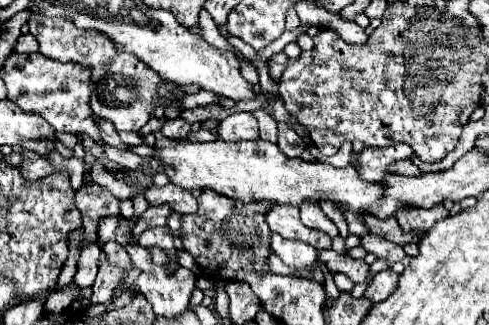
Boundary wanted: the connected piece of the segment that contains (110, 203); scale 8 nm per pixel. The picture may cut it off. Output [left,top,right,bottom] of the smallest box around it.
[75,182,119,248]

